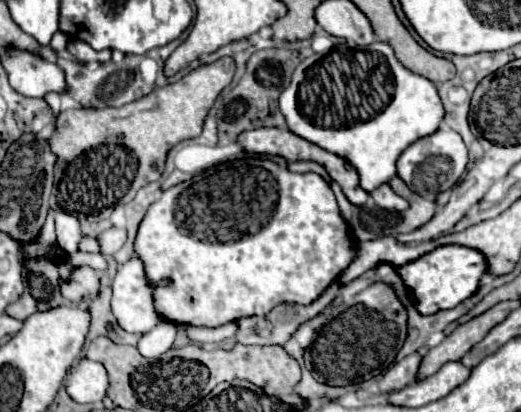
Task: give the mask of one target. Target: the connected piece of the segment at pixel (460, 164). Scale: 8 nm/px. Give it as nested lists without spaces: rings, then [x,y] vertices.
[[[440,127],[436,133],[422,137],[418,141],[414,141],[400,157],[398,157],[398,177],[418,195],[426,197],[426,199],[434,199],[440,191],[450,189],[460,175],[464,173],[468,163],[468,151],[466,145],[462,141],[462,137],[454,131],[454,129],[446,129]]]

